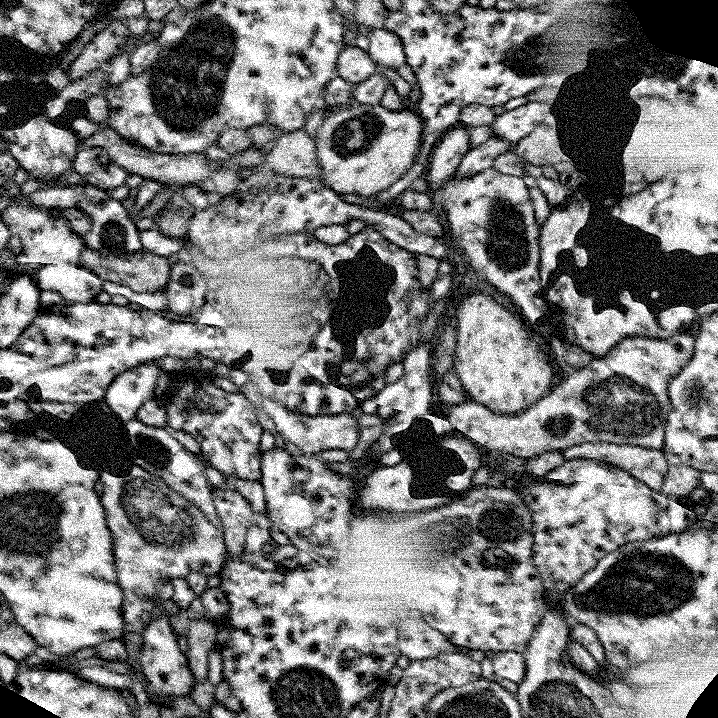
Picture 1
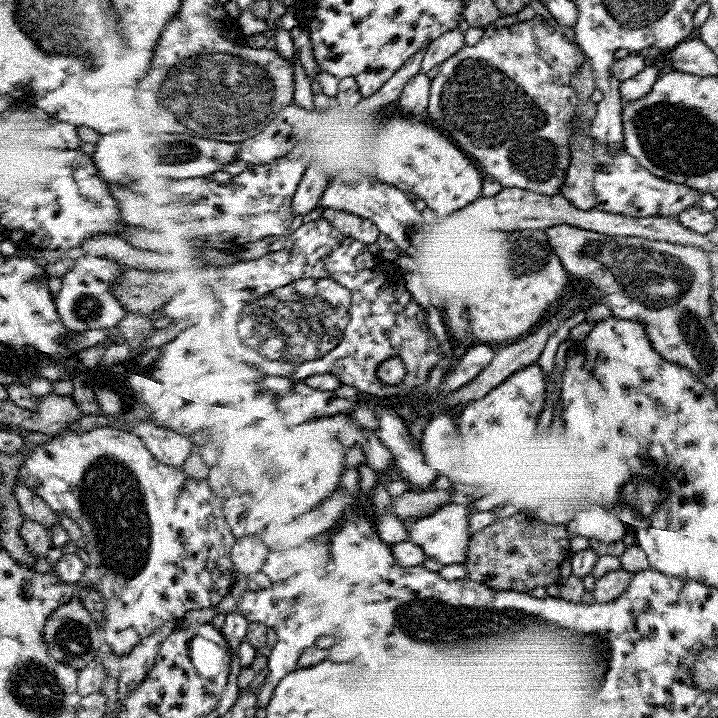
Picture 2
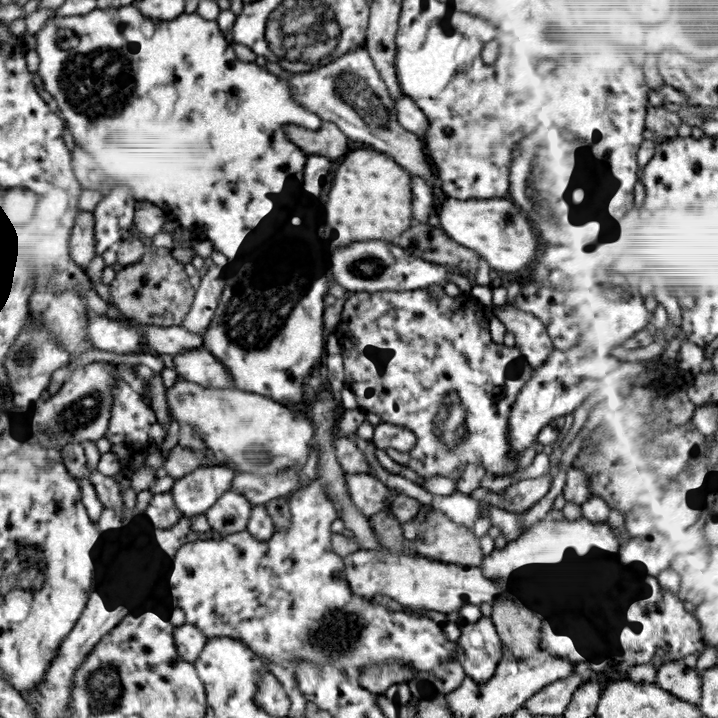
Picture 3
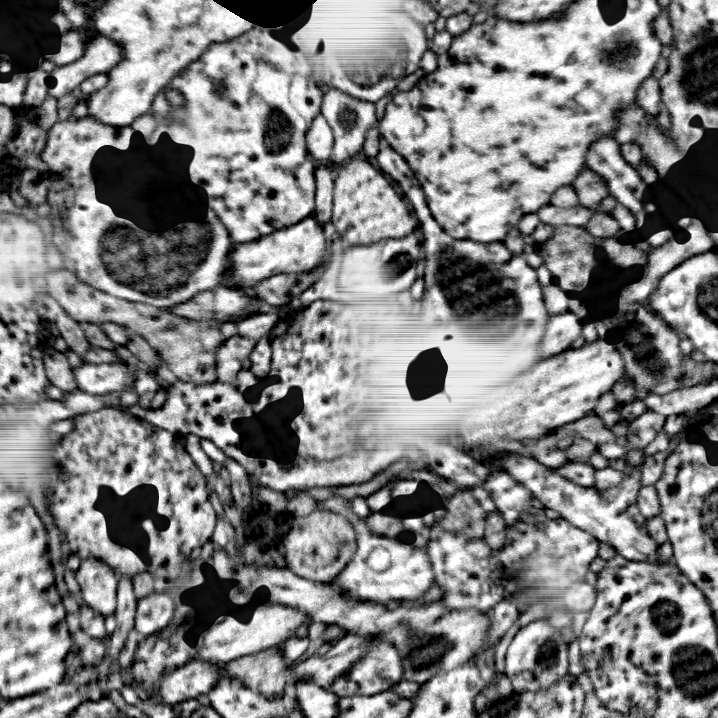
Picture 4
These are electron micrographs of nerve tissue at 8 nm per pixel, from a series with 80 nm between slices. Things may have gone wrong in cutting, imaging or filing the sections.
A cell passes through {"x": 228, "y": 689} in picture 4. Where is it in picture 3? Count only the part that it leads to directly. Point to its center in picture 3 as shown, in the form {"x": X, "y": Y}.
{"x": 473, "y": 705}

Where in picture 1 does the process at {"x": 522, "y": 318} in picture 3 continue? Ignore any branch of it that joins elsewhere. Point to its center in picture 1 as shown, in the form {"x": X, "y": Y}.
{"x": 311, "y": 434}

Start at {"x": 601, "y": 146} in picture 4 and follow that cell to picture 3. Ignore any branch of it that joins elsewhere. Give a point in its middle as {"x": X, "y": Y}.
{"x": 115, "y": 214}

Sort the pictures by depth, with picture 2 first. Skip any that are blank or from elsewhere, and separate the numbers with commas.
2, 1, 3, 4

